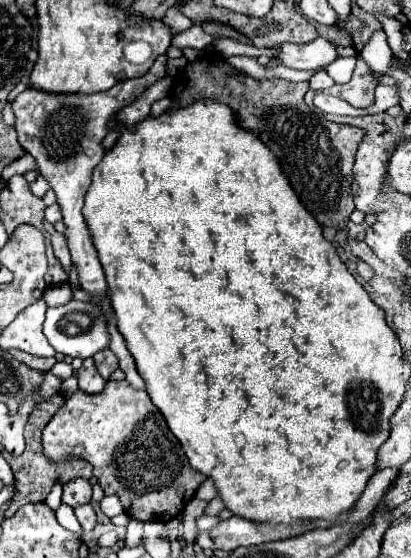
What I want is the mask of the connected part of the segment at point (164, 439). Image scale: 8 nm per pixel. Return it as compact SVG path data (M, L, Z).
M109 379L101 393L89 395L85 391L75 391L65 397L59 411L43 429L43 449L51 461L59 461L67 455L87 459L93 465L93 475L99 479L105 495L117 495L125 507L125 513L139 521L169 521L177 517L193 499L197 487L207 479L203 473L189 467L177 437L173 437L161 411L151 403L149 395L133 389L127 381Z

